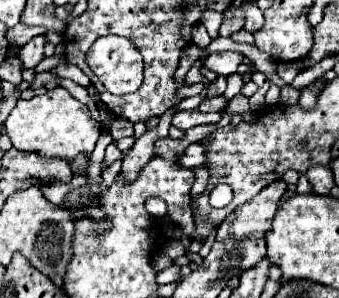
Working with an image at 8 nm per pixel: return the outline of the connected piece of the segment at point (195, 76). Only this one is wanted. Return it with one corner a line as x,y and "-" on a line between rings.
198,59
194,65
191,67
187,75
185,76
184,81
186,83
203,83
209,84
209,80
200,73
200,68
202,66
202,60

